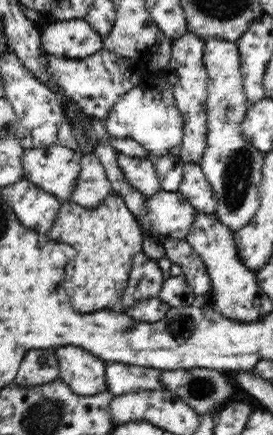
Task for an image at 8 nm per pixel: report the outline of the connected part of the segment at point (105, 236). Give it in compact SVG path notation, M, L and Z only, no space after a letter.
M118 193L107 196L96 208L86 208L72 201L63 201L60 205L56 220L48 235L53 242L70 244L76 250L76 257L66 264L64 288L76 312L93 313L104 309L117 308L124 294L134 256L143 253L141 226L126 206L125 199Z

